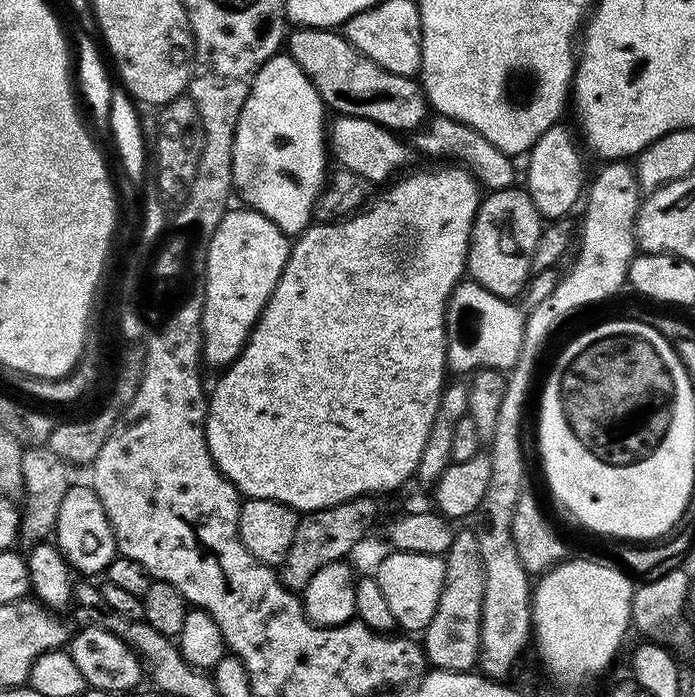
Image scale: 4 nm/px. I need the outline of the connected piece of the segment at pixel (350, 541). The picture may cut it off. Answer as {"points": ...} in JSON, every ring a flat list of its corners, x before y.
{"points":[[375,495,359,496,338,506,303,513,296,522,294,542,290,542,290,550,286,550,286,558,278,568,278,575,284,585,297,594,303,593,310,578,314,578,314,574,318,574,322,566,348,558,348,555,367,538,368,531,380,512,376,500]]}

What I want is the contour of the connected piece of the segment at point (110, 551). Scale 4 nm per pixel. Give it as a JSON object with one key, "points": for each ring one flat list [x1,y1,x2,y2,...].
{"points":[[73,483,66,490,66,498,62,498,62,507,58,509,54,543,64,555,68,567,79,575,81,572,84,578,96,578,92,576,99,572,100,575,107,573,110,562,118,555,110,518,106,518,106,510,98,494,87,483]]}

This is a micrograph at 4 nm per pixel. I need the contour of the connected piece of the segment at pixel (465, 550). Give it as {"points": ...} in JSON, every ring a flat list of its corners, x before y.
{"points":[[457,531,450,550,443,557,444,585,438,598,438,610,422,633,422,647,427,663,442,672,470,672,480,658,480,623,482,622,482,590,484,571,482,554,478,554,475,531]]}

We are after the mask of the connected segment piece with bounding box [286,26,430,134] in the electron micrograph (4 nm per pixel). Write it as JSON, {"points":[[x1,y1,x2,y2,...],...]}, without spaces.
{"points":[[293,27,286,36,286,52,298,62,325,105,331,111,333,108,333,113,366,118,397,134,413,133,430,116,428,97,419,79,394,74,378,66,378,62,366,58,366,54,359,52,339,31]]}

